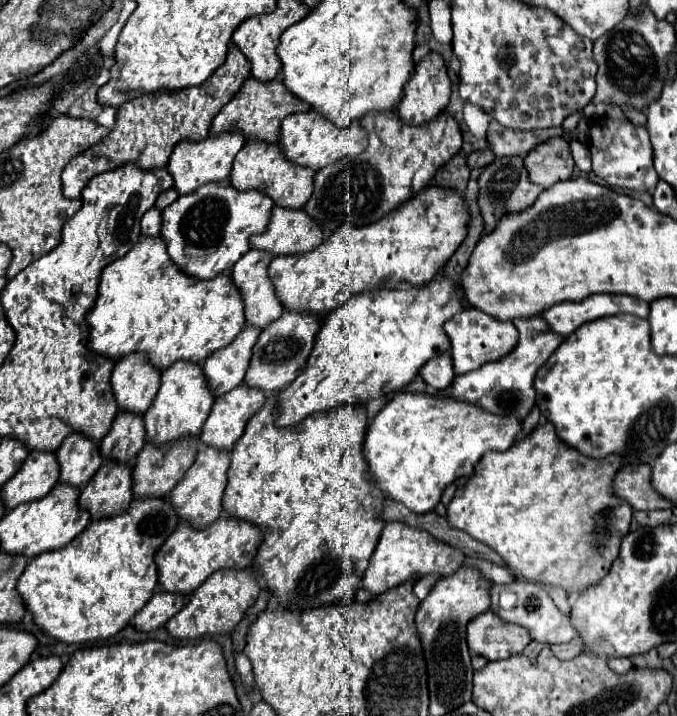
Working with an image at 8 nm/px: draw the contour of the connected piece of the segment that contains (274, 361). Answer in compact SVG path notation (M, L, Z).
M283 311L283 315L275 323L261 331L253 347L251 365L243 383L253 389L263 389L265 393L279 393L305 369L305 361L313 349L317 331L319 321L315 321L315 317L299 317L297 313Z

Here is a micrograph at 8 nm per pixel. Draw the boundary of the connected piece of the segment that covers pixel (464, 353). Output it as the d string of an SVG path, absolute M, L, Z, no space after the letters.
M467 307L461 313L453 315L445 323L445 333L451 343L451 359L453 359L453 369L457 375L477 369L479 365L483 365L487 361L495 361L501 355L507 355L515 347L515 341L517 341L517 329L511 321L495 319L473 307Z

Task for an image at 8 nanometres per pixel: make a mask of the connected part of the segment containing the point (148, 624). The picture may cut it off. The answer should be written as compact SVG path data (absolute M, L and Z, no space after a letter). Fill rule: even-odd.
M155 593L147 605L135 615L133 625L137 631L153 631L163 627L177 611L175 611L175 597L177 597L177 611L183 607L185 597L173 593Z

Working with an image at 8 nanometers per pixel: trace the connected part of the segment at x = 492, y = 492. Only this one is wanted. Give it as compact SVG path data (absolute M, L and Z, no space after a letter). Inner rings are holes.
M547 421L507 451L487 453L483 457L473 477L459 487L453 501L447 505L447 523L467 531L473 539L497 551L517 581L537 583L545 589L561 587L567 595L583 593L609 573L633 517L633 509L617 499L611 489L619 463L619 455L611 455L611 459L589 459L577 449L567 447Z

